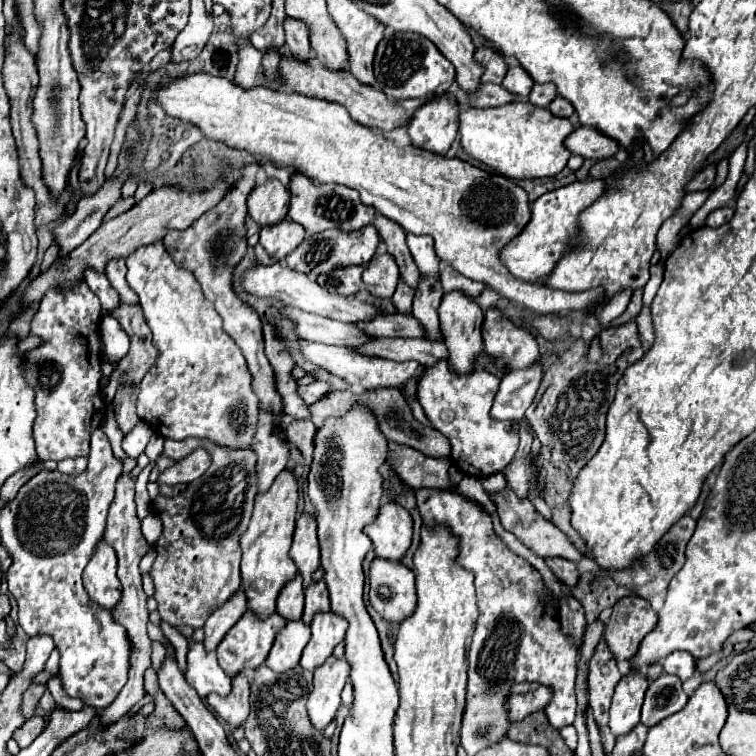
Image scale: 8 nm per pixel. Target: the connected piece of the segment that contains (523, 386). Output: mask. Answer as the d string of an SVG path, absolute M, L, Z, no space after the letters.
M534 361L526 369L510 371L502 377L500 389L492 405L494 419L522 419L524 411L532 405L542 379L542 361Z

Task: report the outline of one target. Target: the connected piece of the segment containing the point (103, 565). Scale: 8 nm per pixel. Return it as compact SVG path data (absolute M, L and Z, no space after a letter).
M102 539L84 569L84 587L90 599L106 609L112 609L122 597L122 585L116 577L116 553Z

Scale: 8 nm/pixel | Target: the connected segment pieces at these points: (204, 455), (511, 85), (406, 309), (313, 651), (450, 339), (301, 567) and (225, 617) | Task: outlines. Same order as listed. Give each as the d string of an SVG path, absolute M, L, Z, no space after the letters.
M198 447L188 457L176 461L172 467L166 467L158 475L158 485L178 485L178 483L192 483L200 475L206 473L210 467L210 455L206 449Z
M510 67L504 81L502 81L502 87L506 87L510 93L526 99L526 95L530 93L530 87L534 85L534 81L530 79L530 75L522 69L522 67Z
M398 279L398 285L396 285L396 291L392 295L392 301L396 305L396 309L400 313L412 313L412 297L414 297L414 291L408 283L404 283L402 279Z
M318 611L310 627L312 627L312 637L304 647L300 665L308 671L314 671L332 655L334 647L344 639L348 621L332 611L326 611L326 613Z
M450 291L442 297L442 303L438 307L438 315L440 315L440 327L442 327L442 335L444 335L444 343L448 345L450 351L450 365L456 373L470 373L474 367L474 359L476 355L482 351L482 335L480 335L480 327L484 321L484 311L478 307L478 303L464 295L462 291Z
M302 513L296 521L294 543L290 549L290 557L294 559L300 575L304 577L304 587L312 583L310 575L320 565L320 547L316 537L316 517L310 513Z
M240 587L224 605L220 605L208 617L208 621L204 625L204 631L206 631L204 647L208 651L214 651L218 647L218 643L222 641L222 635L226 635L226 631L230 631L236 625L236 621L246 613L246 609L248 609L248 601Z

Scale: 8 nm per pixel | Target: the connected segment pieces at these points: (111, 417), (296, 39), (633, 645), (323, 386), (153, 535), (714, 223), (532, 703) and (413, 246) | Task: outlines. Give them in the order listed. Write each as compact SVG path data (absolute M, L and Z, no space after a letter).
M108 411L106 413L103 424L101 425L102 431L108 437L110 443L112 444L112 450L114 455L118 457L118 459L122 459L124 461L124 457L126 457L126 453L124 449L122 449L122 440L124 438L124 434L118 428L114 413Z
M286 19L284 29L286 29L286 45L288 45L288 51L294 55L294 59L310 61L312 51L310 51L306 25L298 23L298 19Z
M624 597L612 607L610 621L604 629L604 641L616 661L632 659L640 641L656 627L658 615L642 597Z
M316 381L312 385L300 387L300 395L302 395L302 399L304 399L306 405L312 405L312 403L320 401L326 393L330 393L330 385L326 381Z
M150 513L144 521L142 521L142 533L146 537L146 541L150 545L154 545L158 541L158 537L162 535L162 519L156 513Z
M722 207L722 209L716 209L716 211L712 211L712 213L708 215L706 225L708 225L708 227L720 227L720 225L728 223L728 221L732 219L732 215L734 215L734 209L732 209L732 207Z
M538 687L536 691L530 691L530 693L524 693L524 695L510 693L508 699L506 699L510 723L522 721L526 715L544 709L550 701L550 695L552 695L552 691L548 687Z
M406 235L408 241L408 249L418 265L418 269L424 275L438 275L438 263L440 259L436 257L434 249L432 249L432 239L428 235Z

